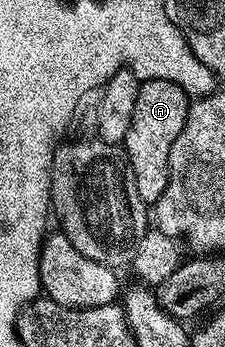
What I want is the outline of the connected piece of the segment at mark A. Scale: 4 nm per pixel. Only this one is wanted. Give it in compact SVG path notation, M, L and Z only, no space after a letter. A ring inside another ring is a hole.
M148 79L138 84L136 109L132 109L132 125L128 125L124 150L136 181L136 193L140 193L147 205L157 203L168 185L168 155L172 153L172 141L184 129L191 102L191 96L172 81Z

